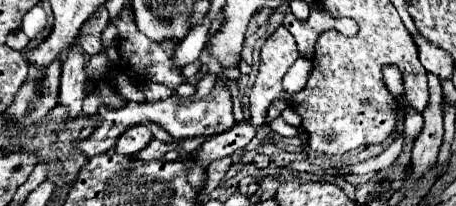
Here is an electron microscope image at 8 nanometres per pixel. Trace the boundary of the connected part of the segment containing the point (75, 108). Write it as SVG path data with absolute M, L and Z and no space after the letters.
M80 37L74 41L74 45L68 49L64 65L62 65L62 83L60 83L60 103L68 107L66 117L78 117L82 113L82 101L84 101L84 57L82 57L82 45Z

